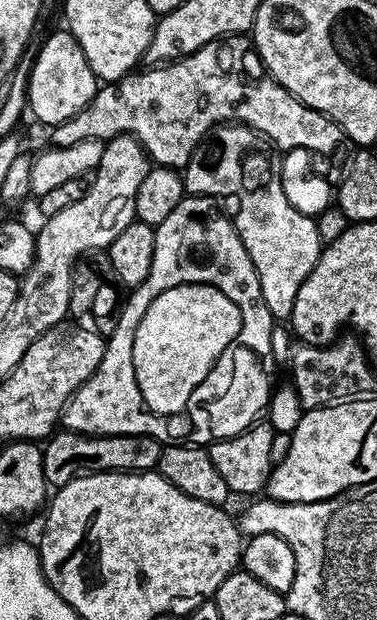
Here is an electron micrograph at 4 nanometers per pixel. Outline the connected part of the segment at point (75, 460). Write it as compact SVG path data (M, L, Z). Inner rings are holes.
M58 430L45 441L42 465L47 485L61 486L88 472L149 472L157 469L163 441L151 436L84 436Z

